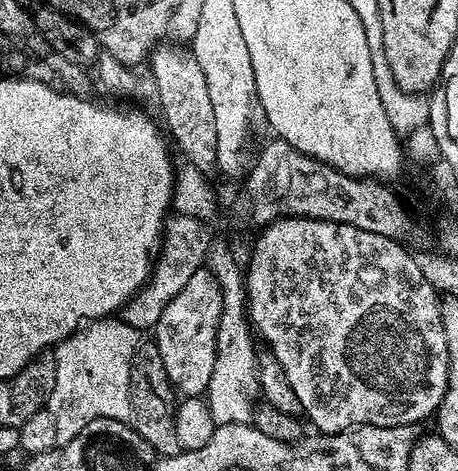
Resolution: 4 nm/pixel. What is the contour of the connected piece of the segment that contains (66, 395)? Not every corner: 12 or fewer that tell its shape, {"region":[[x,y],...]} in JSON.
{"region":[[98,320],[52,351],[44,409],[62,446],[128,415],[142,331]]}

